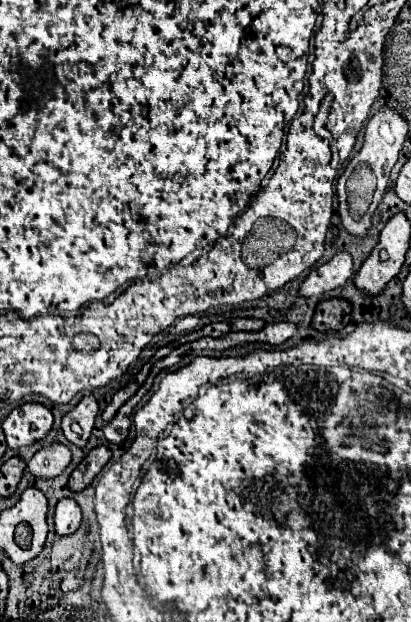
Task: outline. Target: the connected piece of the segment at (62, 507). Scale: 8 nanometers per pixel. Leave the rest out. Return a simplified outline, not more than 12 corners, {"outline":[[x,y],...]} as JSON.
{"outline":[[64,498],[56,506],[56,534],[68,536],[80,528],[80,508]]}

